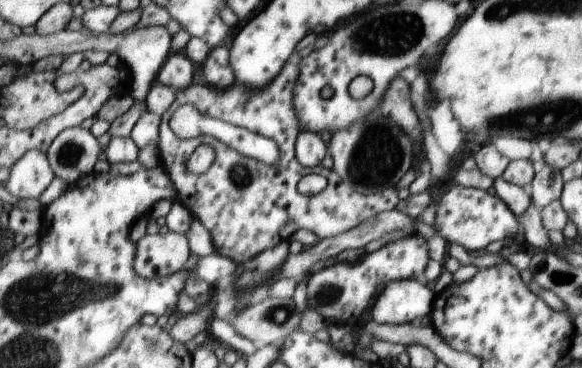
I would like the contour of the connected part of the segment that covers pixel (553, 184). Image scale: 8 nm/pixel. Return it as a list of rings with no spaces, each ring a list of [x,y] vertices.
[[[546,163],[543,169],[535,175],[532,185],[533,205],[542,211],[554,201],[561,200],[565,187],[563,171]]]

